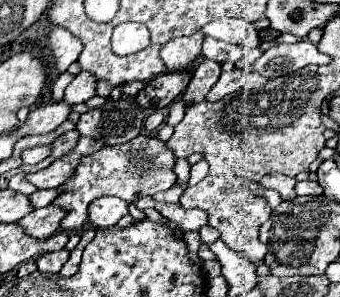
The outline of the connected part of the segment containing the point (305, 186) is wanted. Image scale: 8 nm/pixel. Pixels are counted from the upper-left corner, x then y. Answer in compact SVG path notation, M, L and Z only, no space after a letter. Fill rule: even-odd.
M300 181L300 183L296 185L296 193L298 193L298 195L322 195L322 189L320 189L320 185L314 183L314 181Z

